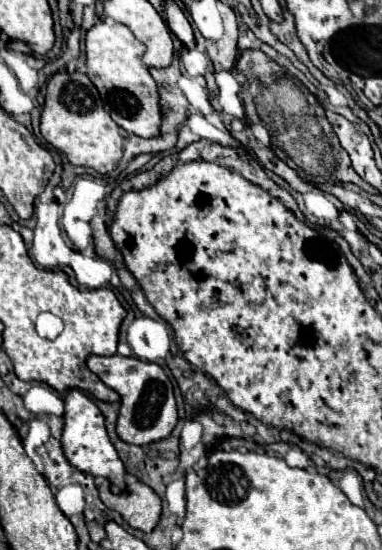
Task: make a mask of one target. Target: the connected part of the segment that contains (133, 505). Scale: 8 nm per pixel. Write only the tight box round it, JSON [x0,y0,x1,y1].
[99,479,161,531]

